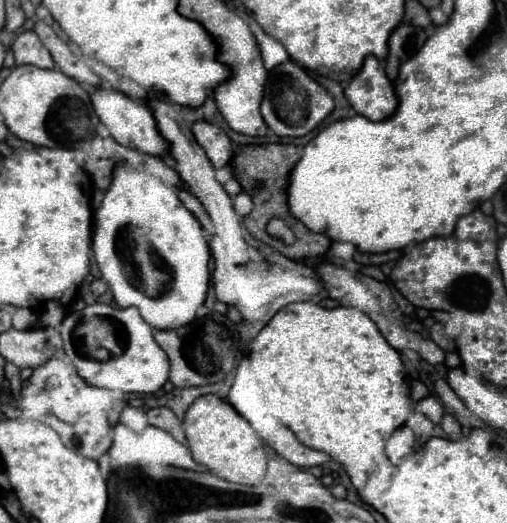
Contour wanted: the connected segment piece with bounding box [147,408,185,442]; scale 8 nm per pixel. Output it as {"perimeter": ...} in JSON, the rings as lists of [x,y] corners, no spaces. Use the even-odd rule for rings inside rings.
{"perimeter":[[[151,408],[147,412],[147,416],[149,416],[149,424],[153,424],[153,426],[165,430],[165,432],[169,432],[175,440],[185,442],[183,426],[181,426],[181,422],[175,418],[175,414],[169,408]]]}

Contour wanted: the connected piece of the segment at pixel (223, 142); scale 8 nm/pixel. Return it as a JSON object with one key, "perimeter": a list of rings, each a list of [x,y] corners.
{"perimeter":[[[197,120],[191,132],[215,168],[227,166],[227,160],[231,156],[231,140],[219,126],[207,120]]]}

